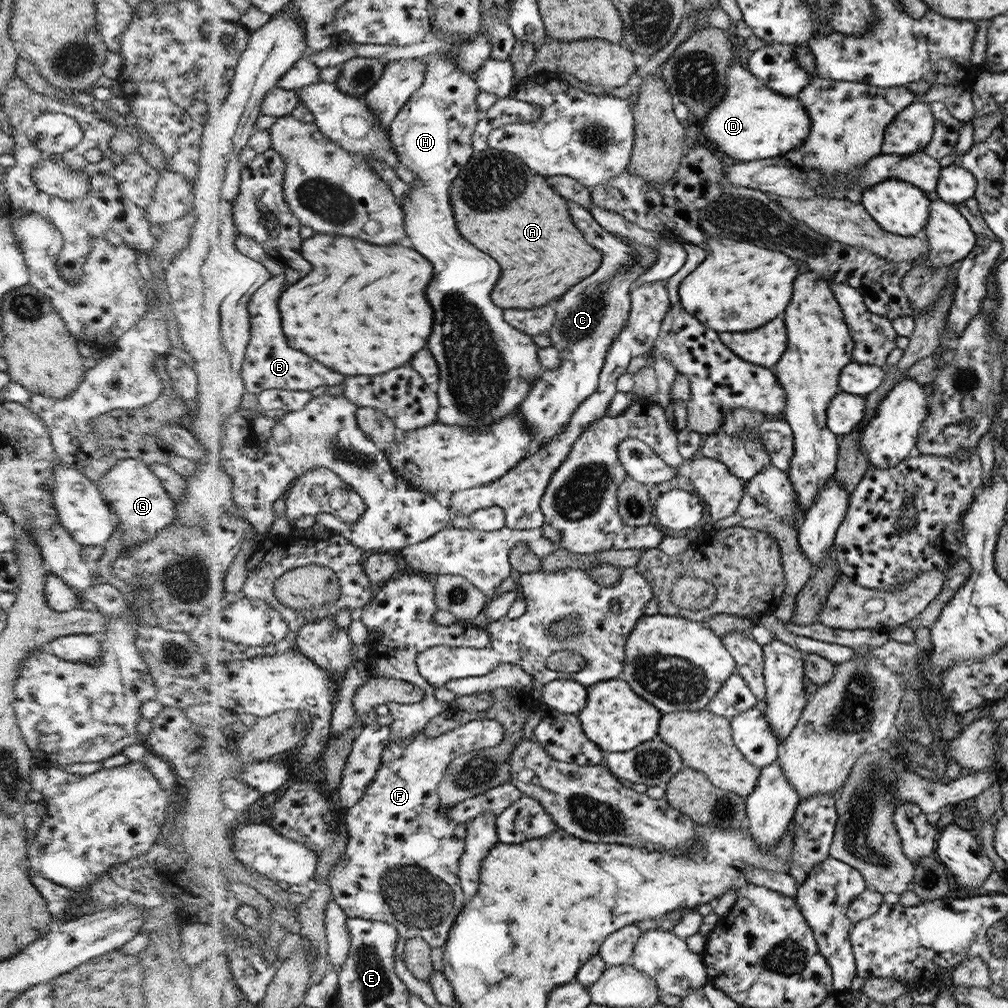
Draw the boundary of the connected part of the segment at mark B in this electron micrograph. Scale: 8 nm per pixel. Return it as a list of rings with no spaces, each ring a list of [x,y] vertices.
[[[276,275],[271,278],[253,297],[250,302],[250,313],[253,316],[253,342],[247,351],[247,360],[243,367],[243,378],[247,392],[252,400],[256,394],[281,388],[286,390],[312,391],[320,386],[336,386],[347,380],[346,374],[338,374],[336,370],[324,366],[316,358],[308,356],[306,352],[300,352],[290,346],[282,326],[282,314],[280,314],[280,298],[284,290],[288,288],[288,276]]]

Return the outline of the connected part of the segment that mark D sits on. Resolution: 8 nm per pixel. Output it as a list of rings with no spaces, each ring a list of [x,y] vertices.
[[[734,48],[732,53],[732,64],[726,72],[726,94],[718,106],[700,120],[706,142],[711,142],[712,148],[738,162],[778,157],[804,145],[812,126],[805,104],[796,97],[777,94],[777,91],[770,89],[762,79],[737,62]]]

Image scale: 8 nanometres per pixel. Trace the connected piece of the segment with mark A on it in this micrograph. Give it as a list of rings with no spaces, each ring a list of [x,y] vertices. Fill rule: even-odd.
[[[490,147],[482,152],[473,151],[473,156],[470,157],[468,164],[458,173],[458,178],[454,181],[452,198],[454,198],[454,212],[458,214],[458,230],[462,230],[462,234],[466,234],[466,238],[470,238],[470,242],[474,242],[474,246],[478,246],[478,250],[486,250],[486,254],[490,254],[492,258],[498,258],[498,262],[502,262],[502,282],[498,282],[498,290],[494,290],[493,300],[498,307],[504,309],[517,308],[518,310],[528,310],[549,305],[548,302],[550,302],[550,300],[556,300],[556,298],[562,296],[568,288],[572,288],[574,284],[578,284],[578,282],[582,282],[584,278],[588,278],[590,274],[594,274],[601,264],[601,254],[597,250],[594,250],[590,244],[586,244],[582,232],[572,224],[566,200],[564,200],[560,194],[556,194],[550,185],[546,184],[545,177],[530,170],[530,167],[526,165],[518,155]]]

